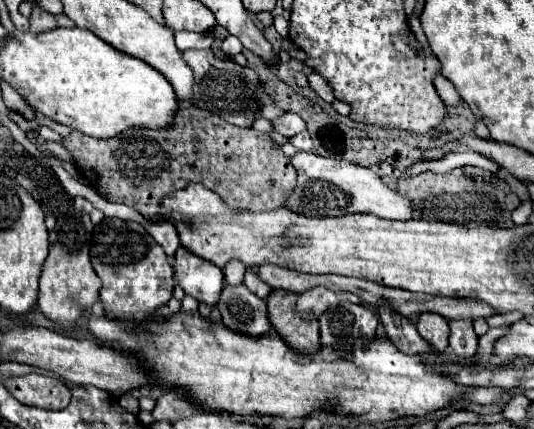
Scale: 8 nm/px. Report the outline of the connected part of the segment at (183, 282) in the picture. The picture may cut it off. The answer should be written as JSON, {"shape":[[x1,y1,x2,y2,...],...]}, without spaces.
{"shape":[[183,247,175,253,175,281,181,285,185,295,207,305,219,303,223,291,223,271]]}

